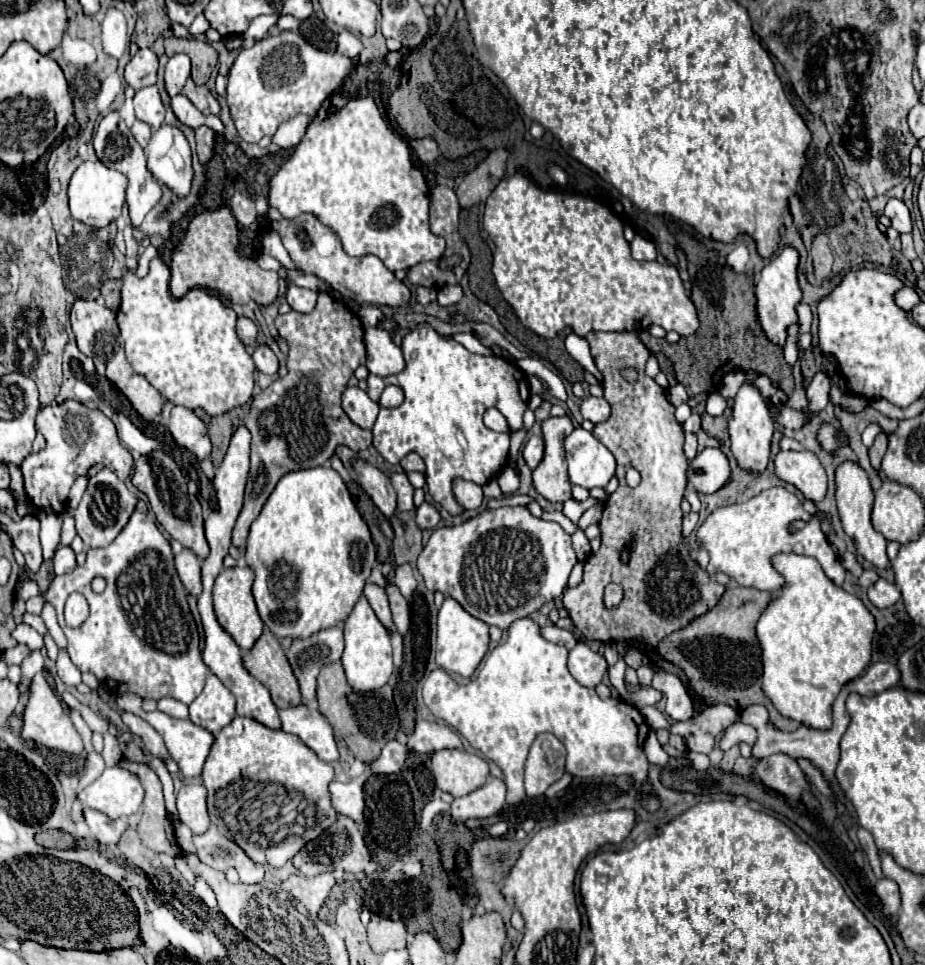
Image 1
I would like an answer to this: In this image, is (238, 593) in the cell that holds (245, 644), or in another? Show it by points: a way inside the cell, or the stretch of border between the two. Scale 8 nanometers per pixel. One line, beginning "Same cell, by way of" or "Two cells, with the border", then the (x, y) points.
Same cell, by way of (239, 637)

